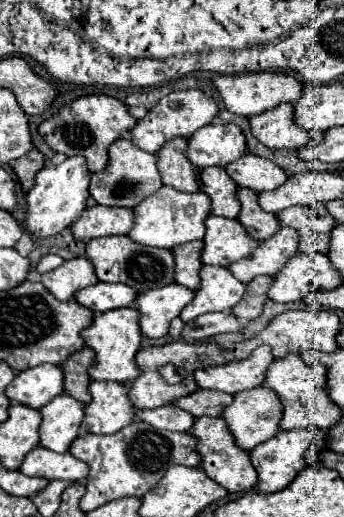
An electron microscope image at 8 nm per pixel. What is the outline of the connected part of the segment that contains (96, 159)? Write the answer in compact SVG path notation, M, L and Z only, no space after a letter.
M82 95L72 103L60 107L60 111L38 125L38 133L44 143L56 151L64 153L66 157L82 155L86 157L86 165L90 173L104 171L108 163L108 147L126 135L136 125L136 119L128 113L128 107L108 95Z

